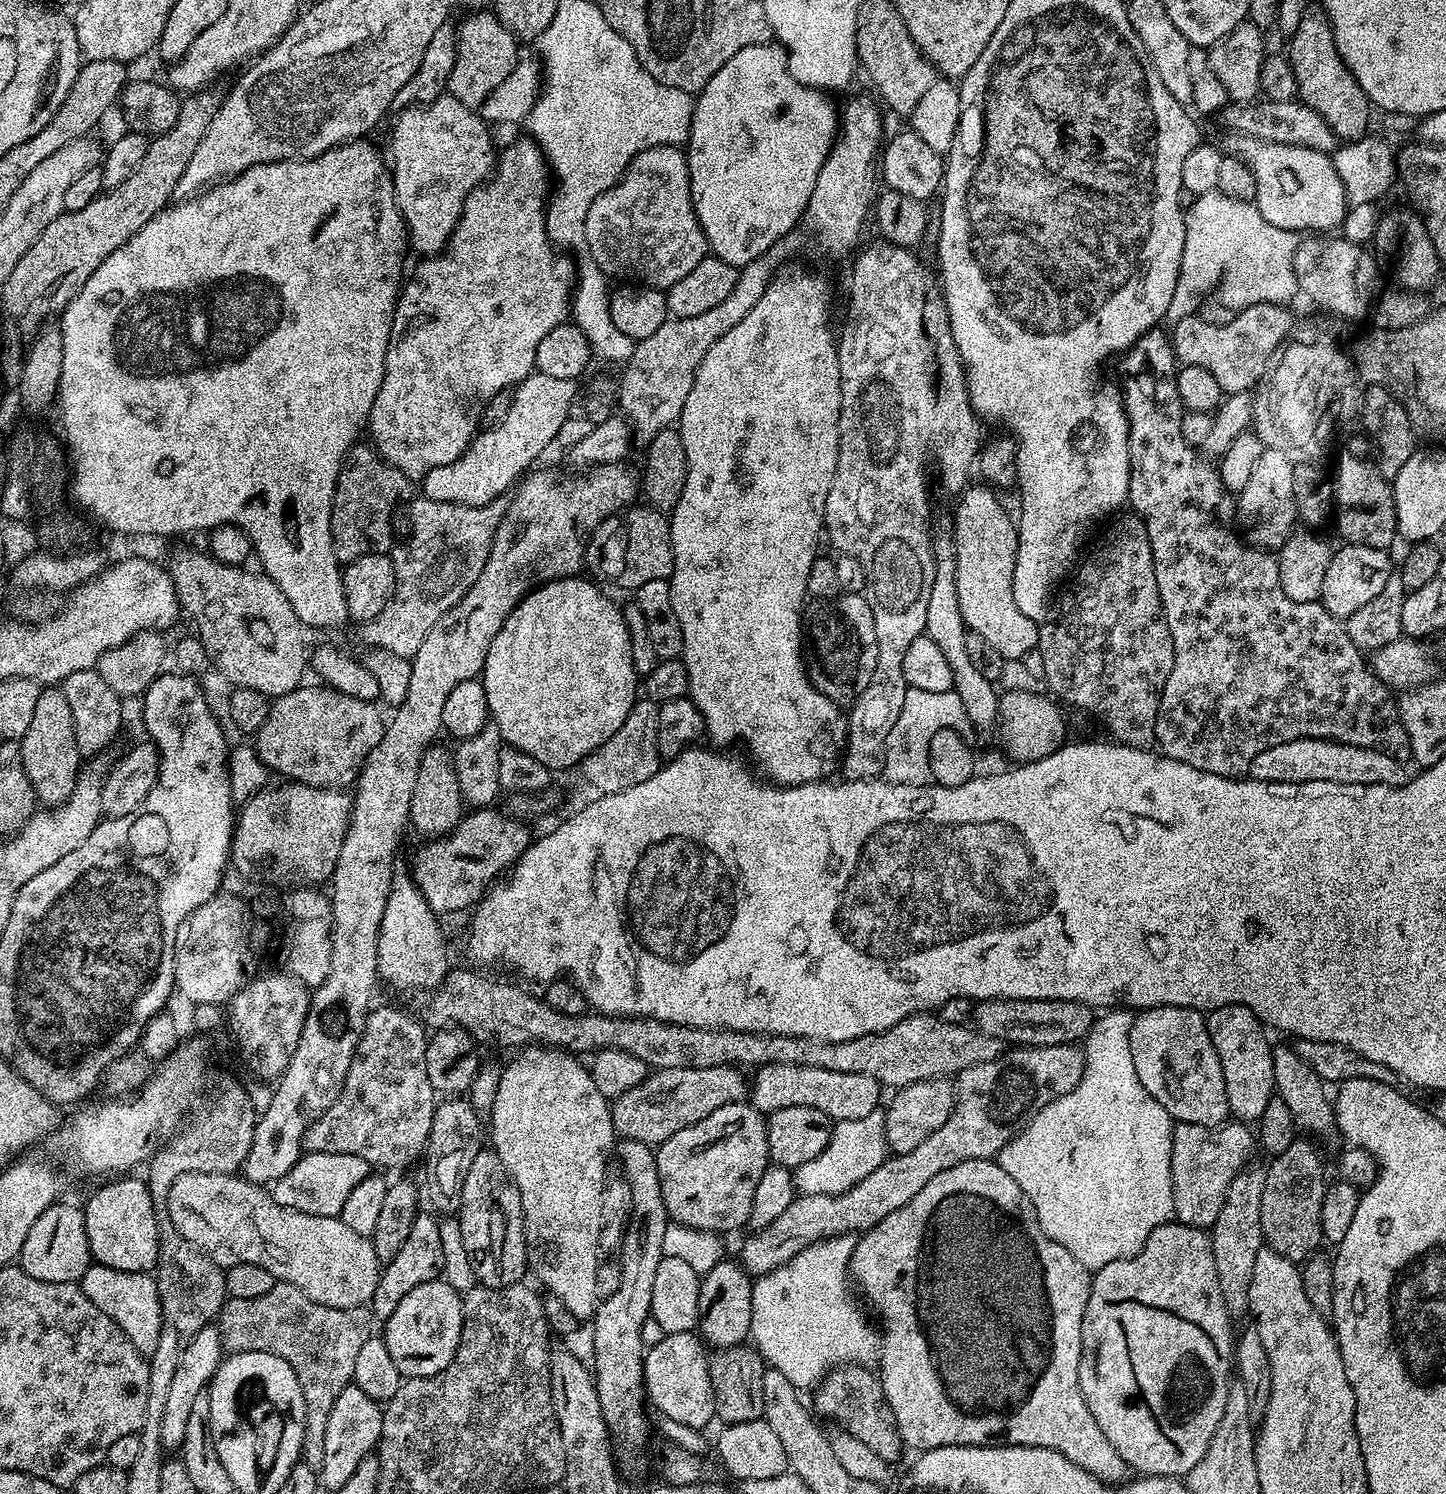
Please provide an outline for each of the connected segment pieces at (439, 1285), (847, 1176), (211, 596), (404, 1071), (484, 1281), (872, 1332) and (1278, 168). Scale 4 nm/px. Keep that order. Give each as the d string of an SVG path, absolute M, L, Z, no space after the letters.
M437 1278L422 1282L422 1286L414 1286L414 1290L398 1302L394 1314L383 1321L382 1335L386 1350L390 1350L390 1358L394 1358L394 1366L398 1366L401 1377L433 1376L450 1366L460 1345L463 1325L461 1293L455 1292L443 1278Z
M876 1112L866 1114L866 1118L839 1121L832 1129L832 1137L826 1150L822 1150L822 1154L818 1154L818 1158L814 1158L795 1169L794 1179L797 1189L805 1196L810 1194L837 1196L847 1188L853 1188L859 1180L866 1178L866 1174L870 1174L876 1169L878 1163L876 1136L878 1140L878 1116Z
M180 548L172 557L166 561L166 567L170 578L174 582L174 590L176 591L176 598L180 601L180 607L186 613L186 616L192 620L195 628L194 632L203 644L203 648L207 652L209 663L230 682L229 685L238 688L246 688L258 690L264 696L275 698L284 696L299 687L302 683L302 674L308 668L308 649L304 644L302 636L302 625L300 619L294 614L294 606L290 606L290 602L286 598L286 594L282 594L282 590L278 590L278 586L269 576L261 574L259 571L247 572L249 569L244 566L237 566L234 564L223 564L217 560L213 560L207 551L201 550L199 552L196 548Z
M376 1008L369 1011L354 1058L336 1101L306 1130L303 1147L322 1154L354 1154L366 1158L369 1166L404 1168L425 1155L430 1122L438 1103L438 1093L426 1078L428 1036L419 1019L407 1016L400 1008Z
M482 1150L478 1158L470 1162L470 1170L466 1170L464 1185L460 1188L458 1219L462 1230L462 1246L466 1246L466 1258L470 1258L470 1266L483 1287L505 1288L511 1284L519 1284L525 1279L524 1272L526 1276L528 1268L528 1242L524 1238L522 1198L506 1166L502 1166L502 1158L498 1158L494 1150Z
M852 1234L829 1236L817 1244L806 1246L794 1258L790 1258L790 1262L767 1272L752 1285L751 1343L765 1361L775 1371L786 1374L786 1378L790 1378L790 1382L798 1390L815 1389L816 1385L837 1366L868 1366L877 1359L881 1333L875 1323L868 1324L867 1318L864 1317L865 1309L856 1305L857 1297L850 1287L850 1265L856 1242L857 1237Z
M1237 135L1235 140L1235 156L1246 162L1250 174L1254 174L1256 209L1270 226L1297 234L1328 234L1343 225L1350 203L1329 153L1310 150L1306 146L1262 142L1262 138L1242 135Z

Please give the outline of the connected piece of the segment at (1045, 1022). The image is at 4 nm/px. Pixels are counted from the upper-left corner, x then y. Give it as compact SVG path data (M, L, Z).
M998 998L979 1001L974 1008L974 1020L980 1031L990 1034L990 1038L1003 1040L1008 1046L1041 1048L1055 1044L1076 1044L1088 1035L1093 1019L1093 1009L1073 1000Z

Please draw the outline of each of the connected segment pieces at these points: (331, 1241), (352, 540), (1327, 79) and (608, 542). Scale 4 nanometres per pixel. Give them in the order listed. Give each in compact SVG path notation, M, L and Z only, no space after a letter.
M201 1172L182 1174L182 1178L178 1178L170 1186L168 1213L170 1214L170 1222L174 1222L174 1227L178 1230L178 1234L182 1234L182 1238L186 1238L186 1242L190 1242L198 1251L207 1254L214 1263L220 1265L225 1270L235 1264L262 1266L262 1270L270 1270L270 1274L275 1276L277 1281L294 1285L298 1290L302 1290L302 1294L306 1294L306 1298L331 1308L359 1308L367 1305L371 1301L372 1295L376 1293L376 1287L382 1275L382 1265L378 1254L374 1254L374 1246L369 1237L363 1236L355 1230L350 1230L346 1223L340 1220L339 1215L315 1216L314 1214L306 1214L293 1208L287 1208L286 1206L278 1206L278 1202L274 1202L272 1193L267 1187L251 1184L250 1181L241 1178L239 1175L227 1176L226 1174L202 1174Z
M357 442L348 451L344 465L340 467L338 482L332 499L332 545L337 560L347 562L357 560L366 554L375 552L387 553L392 544L392 511L404 492L404 487L410 484L409 477L398 471L395 464L388 464L376 454L375 448L368 442Z
M1310 2L1298 22L1298 30L1287 41L1286 55L1294 70L1296 95L1301 104L1310 106L1326 120L1326 126L1334 130L1337 141L1359 140L1369 131L1368 96L1354 78L1354 74L1342 62L1338 46L1334 46L1334 30L1330 18L1319 2Z
M632 506L615 516L608 516L587 537L586 568L593 572L591 575L597 581L609 580L620 588L635 590L646 582L671 577L674 550L669 517L651 506L640 507Z

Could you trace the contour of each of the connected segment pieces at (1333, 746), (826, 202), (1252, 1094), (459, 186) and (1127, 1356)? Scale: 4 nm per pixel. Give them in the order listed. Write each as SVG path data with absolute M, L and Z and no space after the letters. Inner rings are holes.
M1303 736L1290 742L1282 742L1278 746L1270 746L1270 750L1262 750L1262 754L1258 754L1250 762L1247 775L1262 782L1301 784L1321 780L1335 784L1385 784L1397 788L1410 778L1410 771L1408 772L1402 761L1403 759L1373 748Z
M856 96L849 102L838 116L838 135L832 143L830 154L818 170L818 182L814 182L814 194L810 194L810 202L804 211L801 230L793 230L788 233L784 239L780 240L766 254L754 258L746 267L739 269L736 277L734 290L730 290L730 295L718 302L714 310L706 310L706 314L694 314L694 318L670 318L650 338L639 341L634 350L634 354L623 365L622 373L618 376L619 395L618 408L625 420L628 421L637 445L647 446L663 428L673 427L679 421L682 414L682 406L686 406L686 398L690 395L690 386L694 386L694 374L710 346L726 334L726 330L738 326L746 314L750 314L750 309L758 303L758 298L766 290L766 286L776 275L778 269L792 256L795 252L800 252L809 244L812 248L817 248L824 256L844 256L860 240L860 231L864 228L864 223L869 223L870 213L874 208L874 201L878 196L878 161L882 155L882 121L881 109L876 109L877 101L875 99L867 100L864 96Z
M1219 1004L1207 1013L1208 1033L1212 1039L1214 1050L1218 1054L1218 1062L1222 1062L1222 1078L1226 1078L1226 1102L1229 1113L1237 1121L1255 1122L1260 1119L1262 1110L1266 1110L1266 1102L1274 1095L1274 1062L1272 1061L1273 1045L1268 1044L1269 1033L1260 1019L1246 1006L1241 1004Z
M442 94L436 100L431 100L428 104L405 108L399 113L400 117L396 120L396 125L392 128L392 156L390 152L390 171L392 174L392 185L394 186L394 194L396 195L396 205L404 219L404 227L408 229L408 243L411 251L414 253L421 252L421 257L427 258L436 255L437 252L443 252L444 247L448 245L448 240L452 237L452 232L456 228L458 218L462 214L462 206L465 198L473 192L479 184L484 183L493 175L494 165L498 159L497 149L492 149L492 136L489 125L480 117L479 111L468 108L462 102L458 102L458 98L454 98L451 94Z
M1179 1222L1163 1224L1155 1228L1150 1238L1146 1238L1138 1254L1095 1269L1086 1302L1086 1314L1082 1314L1082 1354L1078 1366L1078 1386L1082 1390L1086 1406L1090 1406L1090 1414L1094 1414L1094 1422L1098 1422L1102 1434L1110 1438L1110 1446L1114 1446L1114 1450L1122 1454L1133 1473L1184 1478L1190 1469L1202 1462L1202 1454L1206 1454L1206 1446L1210 1446L1210 1438L1214 1438L1214 1430L1218 1430L1222 1409L1226 1406L1228 1385L1234 1376L1234 1331L1228 1325L1228 1319L1230 1313L1218 1286L1218 1270L1214 1270L1212 1237L1203 1228Z

